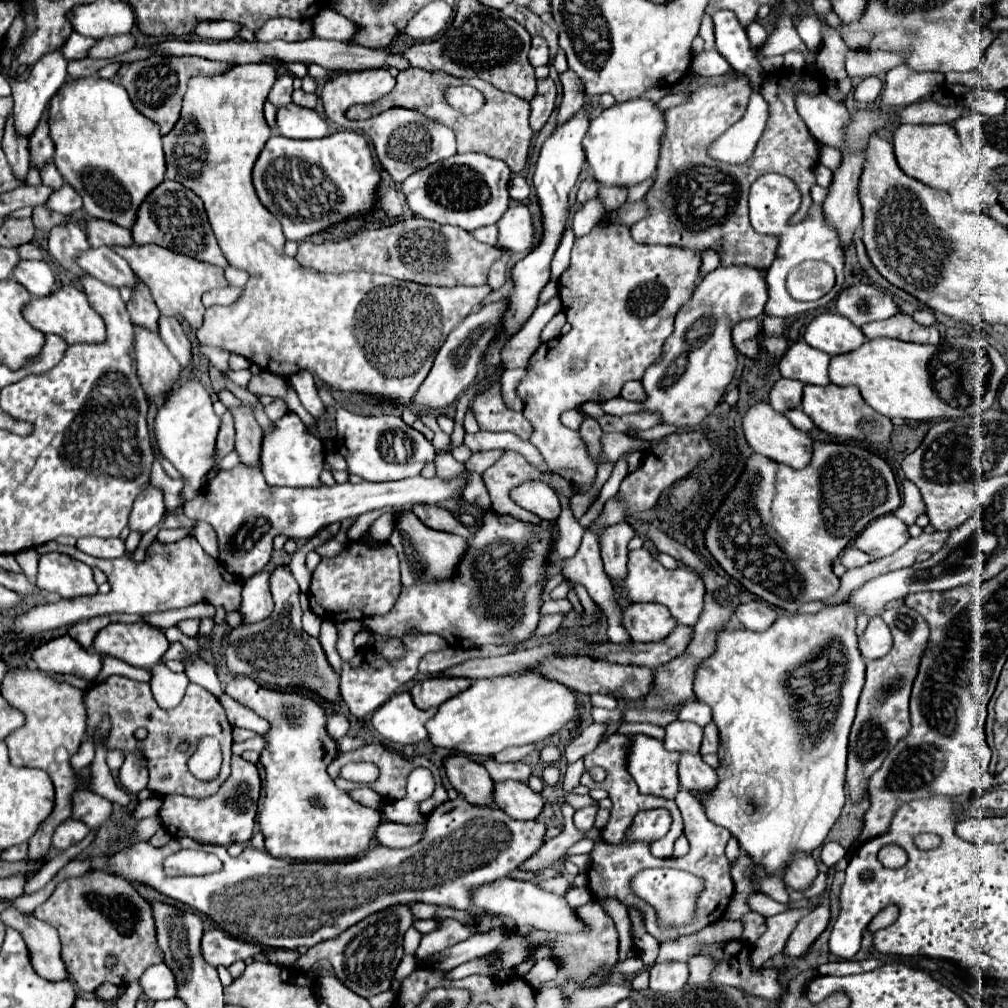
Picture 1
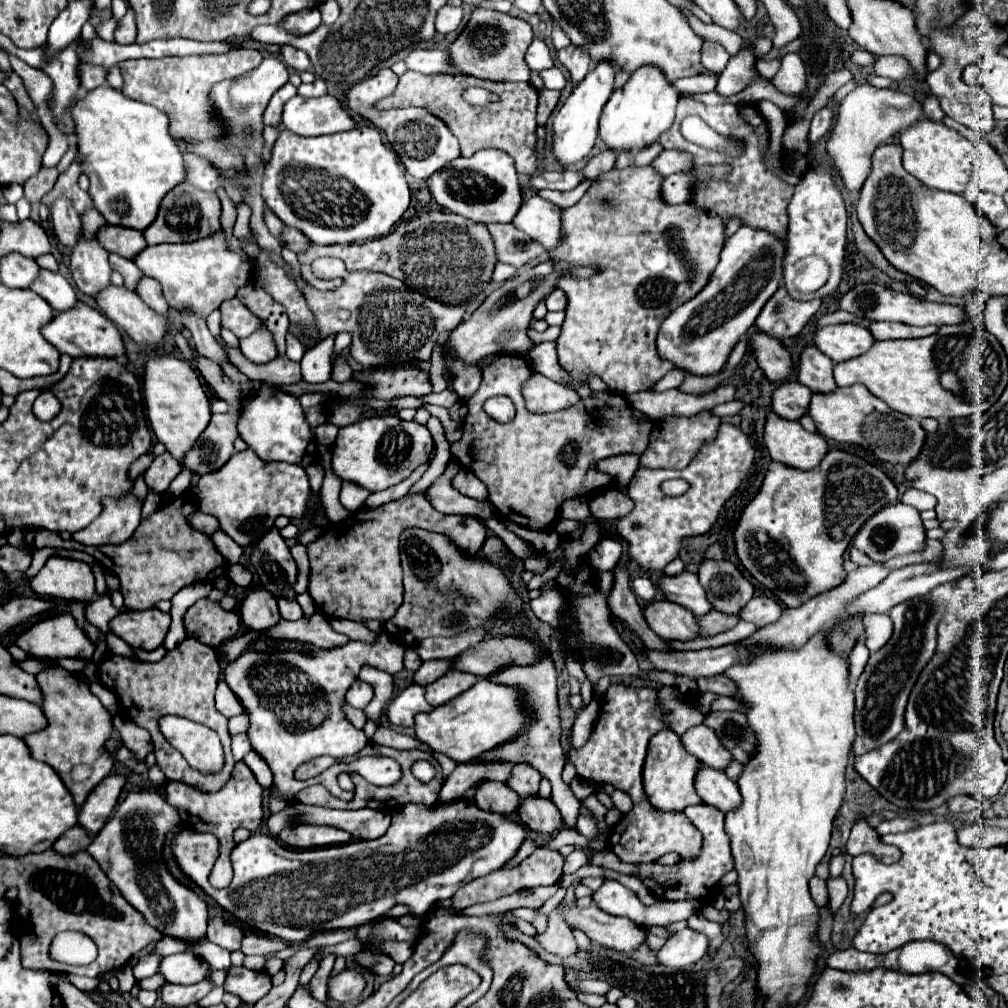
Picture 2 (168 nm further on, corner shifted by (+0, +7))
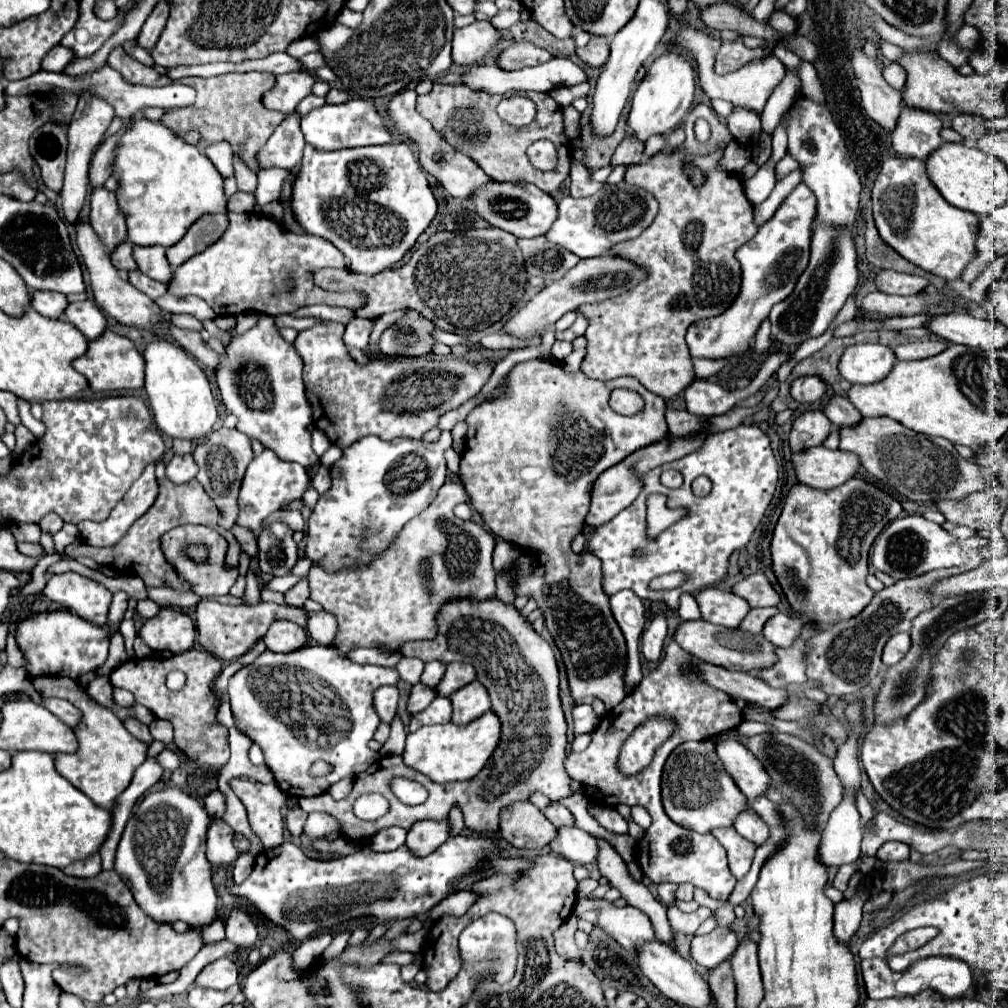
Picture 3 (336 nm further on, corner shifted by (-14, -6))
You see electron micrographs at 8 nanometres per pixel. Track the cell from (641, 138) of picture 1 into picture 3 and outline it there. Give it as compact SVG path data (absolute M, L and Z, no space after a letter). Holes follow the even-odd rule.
M669 51L653 61L647 75L643 77L639 89L631 99L629 113L629 133L639 135L639 139L647 141L649 135L671 133L685 117L691 107L695 95L695 67L687 53Z

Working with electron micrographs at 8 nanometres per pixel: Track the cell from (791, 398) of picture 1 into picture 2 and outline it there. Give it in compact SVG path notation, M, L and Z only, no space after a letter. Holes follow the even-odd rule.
M781 382L771 400L771 410L775 410L775 414L783 416L783 418L789 418L789 420L799 420L805 412L807 412L807 406L809 406L809 394L811 390L807 390L807 386L799 384L799 382Z

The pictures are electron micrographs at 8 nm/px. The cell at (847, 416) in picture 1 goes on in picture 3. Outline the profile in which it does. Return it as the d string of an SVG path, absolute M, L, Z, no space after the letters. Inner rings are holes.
M887 417L863 419L859 427L843 429L839 449L859 455L867 473L893 487L901 497L909 501L935 501L937 497L955 501L965 499L975 491L987 489L989 469L963 459L951 441L919 435Z

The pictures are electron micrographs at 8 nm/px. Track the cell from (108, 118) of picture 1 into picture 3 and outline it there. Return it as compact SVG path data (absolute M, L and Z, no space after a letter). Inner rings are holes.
M133 119L115 157L113 177L119 179L119 205L129 215L127 239L133 245L171 247L201 215L227 211L223 177L215 165L161 123Z

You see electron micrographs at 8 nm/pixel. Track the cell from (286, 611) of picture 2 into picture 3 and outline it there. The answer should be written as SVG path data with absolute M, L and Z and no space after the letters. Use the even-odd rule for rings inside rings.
M201 599L197 605L197 633L199 633L199 643L203 645L205 651L215 655L217 659L231 663L243 653L247 653L259 637L271 627L275 619L287 619L293 623L299 623L301 627L307 627L307 615L305 611L297 607L283 607L277 603L261 603L255 607L249 605L221 605L215 599Z

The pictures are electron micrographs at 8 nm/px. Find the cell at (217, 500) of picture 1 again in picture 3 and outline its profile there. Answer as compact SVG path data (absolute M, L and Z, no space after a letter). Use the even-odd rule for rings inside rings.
M265 447L263 453L255 455L247 467L243 487L239 493L239 507L241 507L239 525L259 533L263 529L263 525L261 525L263 517L267 517L273 511L279 511L281 505L285 505L289 501L301 499L305 489L307 489L307 469L301 467L299 463L289 463L289 461L279 459L275 455L275 451Z

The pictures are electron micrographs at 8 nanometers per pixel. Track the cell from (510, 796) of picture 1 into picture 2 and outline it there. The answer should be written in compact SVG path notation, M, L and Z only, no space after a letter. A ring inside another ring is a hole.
M529 794L525 798L519 798L519 810L517 810L521 822L539 834L553 834L561 826L561 814L557 806L539 794Z

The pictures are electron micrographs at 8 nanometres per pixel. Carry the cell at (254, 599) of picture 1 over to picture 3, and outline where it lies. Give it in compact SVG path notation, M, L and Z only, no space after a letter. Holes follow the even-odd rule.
M275 621L265 633L267 649L275 653L293 653L311 643L311 637L303 627L291 621Z

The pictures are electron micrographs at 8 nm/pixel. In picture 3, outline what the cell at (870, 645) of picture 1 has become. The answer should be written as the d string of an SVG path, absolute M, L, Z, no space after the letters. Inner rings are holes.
M897 633L897 635L893 635L893 637L887 641L885 649L883 649L883 663L885 663L885 665L895 665L895 663L899 663L899 661L907 655L909 647L911 647L911 637L909 637L909 633Z

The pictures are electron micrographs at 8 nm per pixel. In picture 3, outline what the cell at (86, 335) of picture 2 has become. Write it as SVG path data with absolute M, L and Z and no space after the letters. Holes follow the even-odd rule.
M107 331L103 339L97 339L95 343L89 343L89 349L83 357L75 359L73 365L79 373L83 373L89 381L91 391L111 391L111 389L141 389L143 377L145 377L145 359L135 349L133 341L127 337L121 337L113 331Z

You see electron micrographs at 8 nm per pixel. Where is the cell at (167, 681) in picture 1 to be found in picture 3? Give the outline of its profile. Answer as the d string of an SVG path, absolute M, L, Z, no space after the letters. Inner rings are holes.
M115 633L115 635L111 637L109 657L107 657L107 661L105 661L99 669L95 669L95 673L97 673L97 675L109 675L115 667L119 667L119 663L125 663L127 659L129 659L129 657L127 657L125 647L123 647L123 637L121 637L121 633Z

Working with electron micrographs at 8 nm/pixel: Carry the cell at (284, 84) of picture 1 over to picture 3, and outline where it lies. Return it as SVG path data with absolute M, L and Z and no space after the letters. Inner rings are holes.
M289 113L287 119L275 129L271 139L259 149L255 161L259 169L279 167L291 171L301 163L303 147L305 147L305 139L299 129L299 115Z

